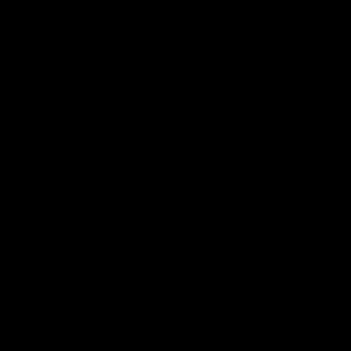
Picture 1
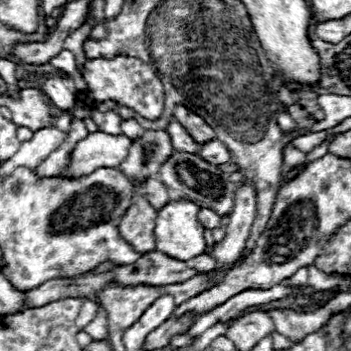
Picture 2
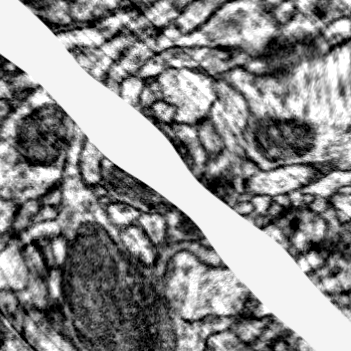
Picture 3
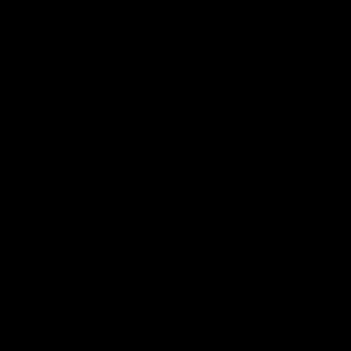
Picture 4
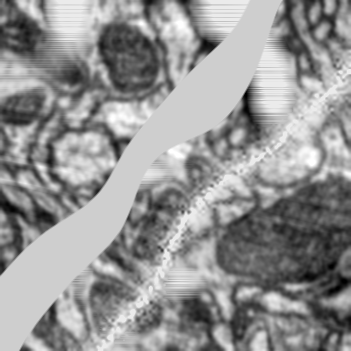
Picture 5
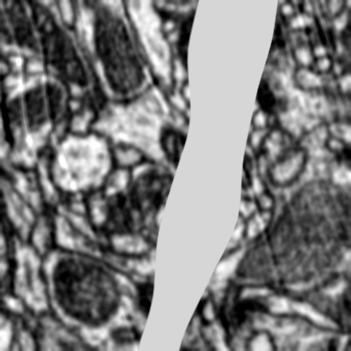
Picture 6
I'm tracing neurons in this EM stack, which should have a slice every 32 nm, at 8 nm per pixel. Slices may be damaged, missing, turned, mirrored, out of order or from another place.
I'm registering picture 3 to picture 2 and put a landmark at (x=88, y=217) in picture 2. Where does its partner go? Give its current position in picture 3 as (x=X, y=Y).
(x=275, y=133)

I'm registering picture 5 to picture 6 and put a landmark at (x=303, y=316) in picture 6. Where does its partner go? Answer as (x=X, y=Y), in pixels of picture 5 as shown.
(x=297, y=315)

